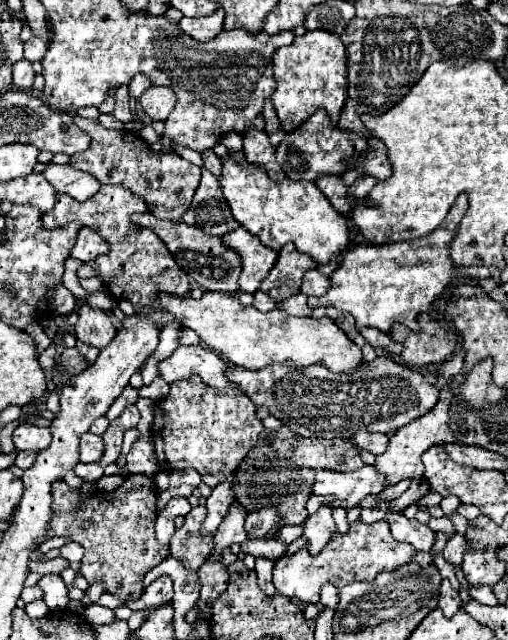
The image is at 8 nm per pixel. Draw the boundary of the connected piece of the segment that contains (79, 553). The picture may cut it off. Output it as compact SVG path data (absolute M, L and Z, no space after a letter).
M69 542L69 544L61 546L59 556L65 558L65 560L69 560L69 562L79 562L83 558L83 548L77 542Z

